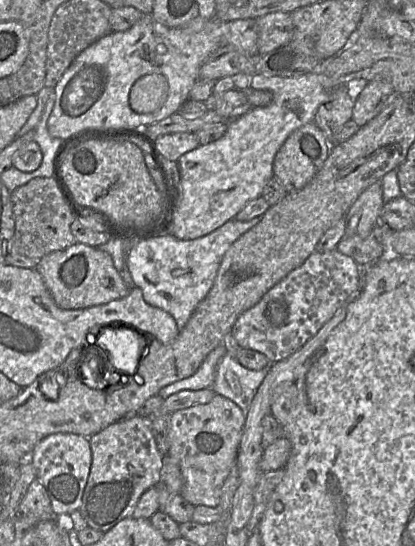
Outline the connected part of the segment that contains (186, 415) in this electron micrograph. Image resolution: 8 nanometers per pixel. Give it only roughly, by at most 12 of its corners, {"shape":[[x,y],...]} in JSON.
{"shape":[[220,395],[170,414],[180,496],[218,507],[246,413]]}

